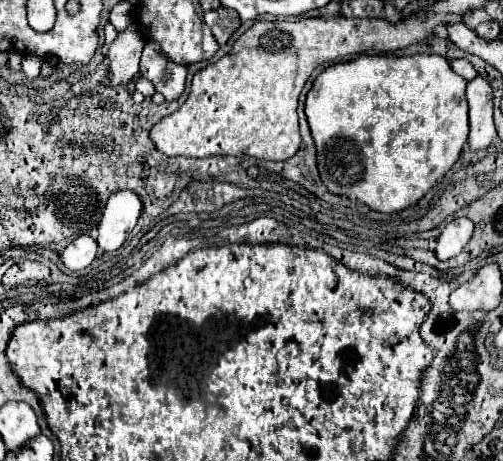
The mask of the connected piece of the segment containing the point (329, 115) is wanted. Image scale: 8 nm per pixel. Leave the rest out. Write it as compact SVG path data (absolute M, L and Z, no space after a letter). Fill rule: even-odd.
M360 55L354 61L338 63L338 65L332 65L332 67L326 67L324 71L320 71L320 75L312 83L312 89L306 95L304 113L306 113L310 133L312 133L312 139L316 145L316 163L318 163L322 183L334 195L354 195L364 205L368 205L376 211L384 211L384 213L394 213L408 205L414 205L456 163L456 159L468 139L468 105L466 105L466 95L464 95L466 83L468 81L464 77L456 75L450 69L450 63L442 55L408 55L408 57Z

